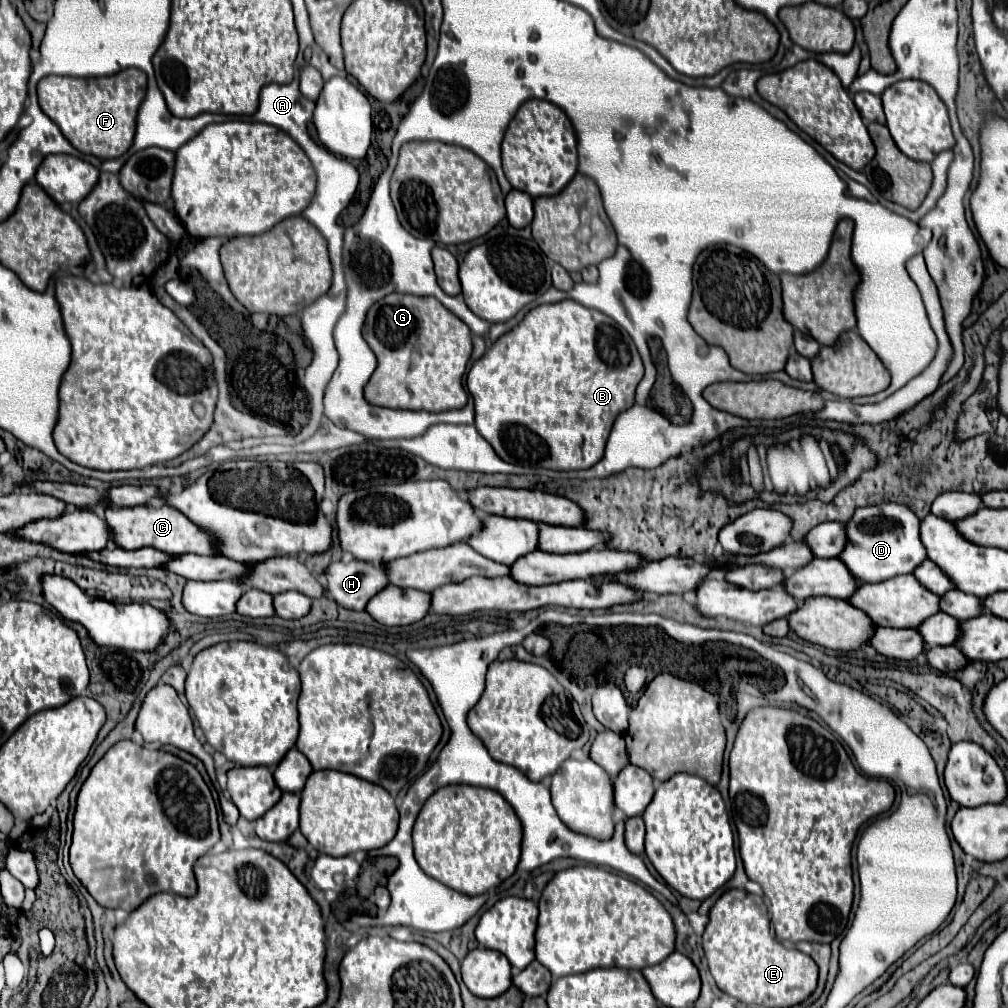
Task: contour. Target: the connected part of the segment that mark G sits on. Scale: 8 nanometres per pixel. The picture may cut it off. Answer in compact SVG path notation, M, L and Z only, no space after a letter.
M389 294L377 304L371 306L363 338L369 348L375 352L379 366L373 372L369 384L365 386L365 398L369 404L385 408L403 408L403 410L427 410L427 412L445 412L453 408L463 408L469 400L463 388L463 374L473 352L471 330L461 322L453 312L449 312L437 298L431 296L411 296L411 294Z

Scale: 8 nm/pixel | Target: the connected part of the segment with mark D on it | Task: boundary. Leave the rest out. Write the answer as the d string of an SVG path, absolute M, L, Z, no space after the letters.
M879 504L859 508L847 522L847 544L839 556L851 574L861 582L883 582L899 574L911 574L921 562L927 560L925 546L919 536L921 520L909 506Z

